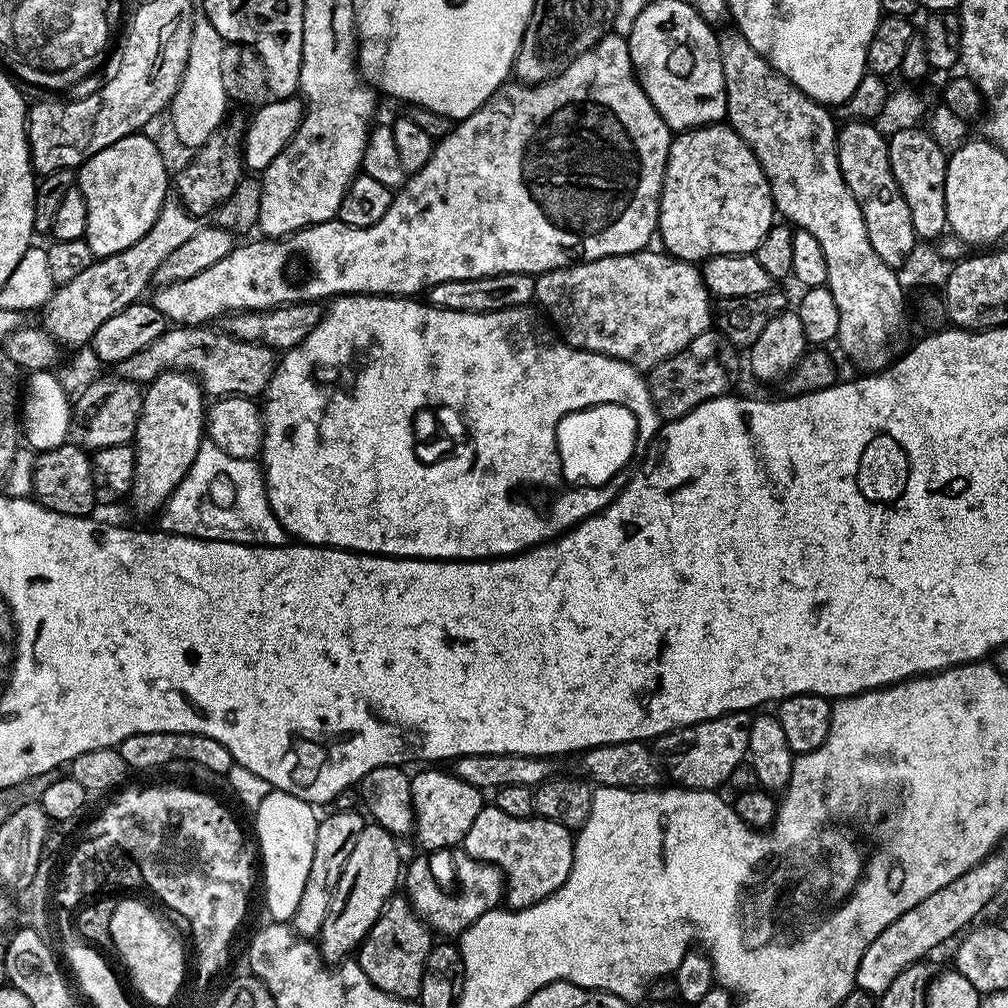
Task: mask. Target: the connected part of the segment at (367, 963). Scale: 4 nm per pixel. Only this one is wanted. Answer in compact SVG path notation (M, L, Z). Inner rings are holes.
M396 894L389 900L378 922L374 922L370 934L360 945L358 963L366 978L370 978L378 990L396 996L399 1000L416 1000L422 990L422 974L433 943L432 929L412 909L407 895Z

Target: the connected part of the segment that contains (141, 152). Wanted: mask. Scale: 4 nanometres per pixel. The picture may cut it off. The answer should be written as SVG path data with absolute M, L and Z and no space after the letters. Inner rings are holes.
M133 134L106 146L106 150L98 150L85 164L78 169L78 187L86 198L86 230L84 239L88 241L93 257L103 258L110 254L118 254L154 226L154 218L162 210L164 201L168 198L170 187L170 172L164 165L164 156L160 153L160 148L151 140L148 134Z

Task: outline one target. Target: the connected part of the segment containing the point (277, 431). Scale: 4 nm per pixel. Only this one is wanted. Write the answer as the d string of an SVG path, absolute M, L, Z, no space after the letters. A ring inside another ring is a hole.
M375 294L337 296L327 305L318 326L314 326L314 330L306 334L303 342L296 348L287 349L279 357L276 373L268 383L266 393L268 401L263 401L262 404L266 425L262 445L262 471L270 510L274 510L285 533L305 544L347 548L350 552L373 556L407 556L409 560L487 560L515 556L518 552L526 552L539 544L546 544L581 524L587 516L601 512L628 485L629 475L638 458L648 455L650 445L662 427L662 417L656 411L656 402L645 373L621 360L597 352L583 352L580 348L572 348L564 343L535 311L532 313L531 307L528 306L500 308L496 312L455 312L436 308L427 302L419 304L418 301L416 298ZM438 403L466 406L468 413L478 418L482 417L482 420L477 420L472 425L476 444L473 455L484 456L484 464L472 464L473 462L454 464L448 460L442 462L438 468L425 466L423 459L418 455L414 425L425 409ZM599 404L600 433L597 436L572 436L568 440L568 452L559 452L556 449L556 431L559 430L560 423L571 414L572 408L576 410L596 408Z

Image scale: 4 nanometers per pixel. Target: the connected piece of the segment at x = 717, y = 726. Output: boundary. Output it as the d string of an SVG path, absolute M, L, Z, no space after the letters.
M727 712L713 720L703 720L685 728L675 728L659 737L654 744L667 779L681 788L716 790L727 785L730 774L739 764L745 763L750 742L752 716L748 712Z

